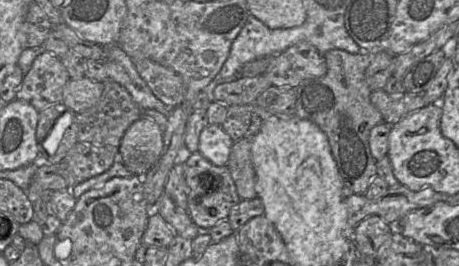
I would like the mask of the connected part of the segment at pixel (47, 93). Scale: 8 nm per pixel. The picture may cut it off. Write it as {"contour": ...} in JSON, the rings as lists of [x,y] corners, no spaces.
{"contour":[[[40,49],[31,69],[23,77],[16,99],[29,103],[40,112],[62,103],[69,81],[69,74],[60,58]]]}

